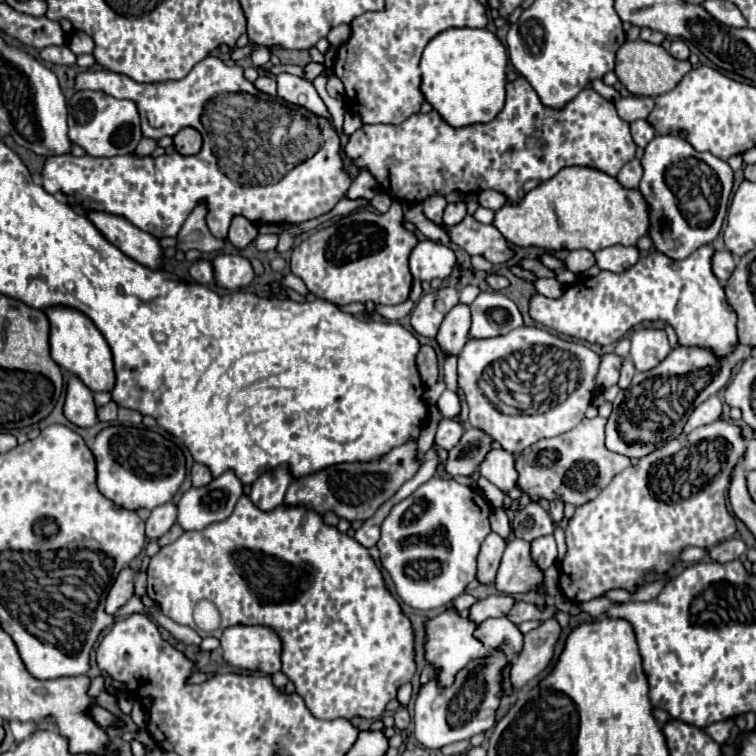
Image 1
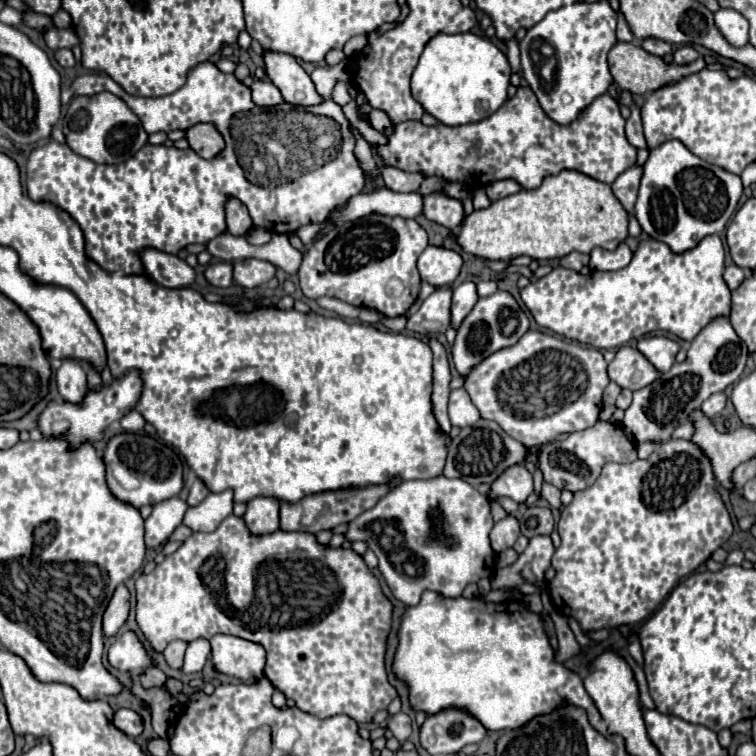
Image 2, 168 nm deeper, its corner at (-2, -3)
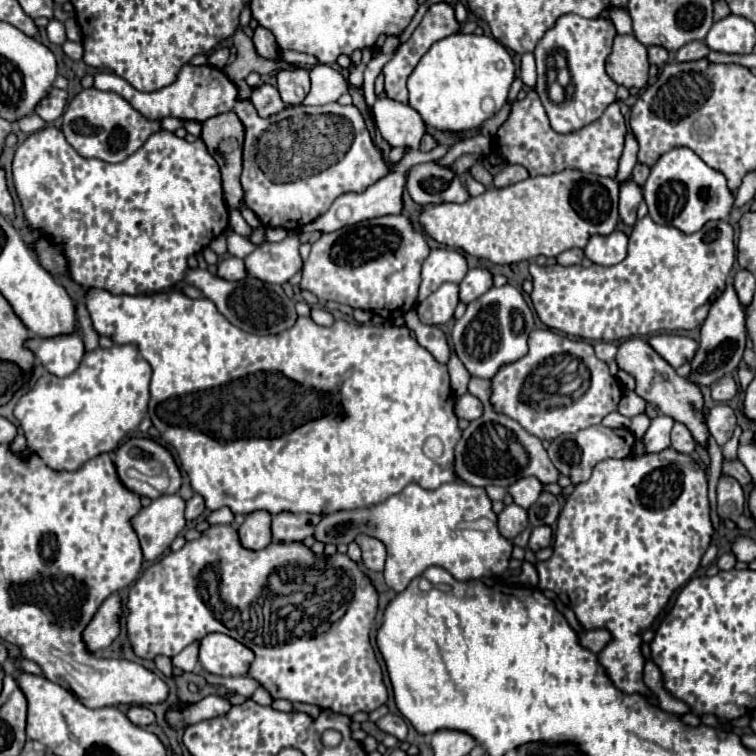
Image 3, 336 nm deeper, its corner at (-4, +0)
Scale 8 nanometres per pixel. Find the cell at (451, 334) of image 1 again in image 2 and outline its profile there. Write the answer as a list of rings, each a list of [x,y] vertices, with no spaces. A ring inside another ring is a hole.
[[[462,282],[460,286],[454,288],[454,298],[452,298],[452,324],[454,328],[460,326],[460,322],[468,316],[468,312],[474,308],[478,302],[478,292],[474,282]]]

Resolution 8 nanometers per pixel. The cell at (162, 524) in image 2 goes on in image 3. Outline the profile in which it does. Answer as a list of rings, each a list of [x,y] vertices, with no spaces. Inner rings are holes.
[[[160,495],[132,519],[144,559],[154,561],[166,553],[184,529],[184,499],[180,495]]]

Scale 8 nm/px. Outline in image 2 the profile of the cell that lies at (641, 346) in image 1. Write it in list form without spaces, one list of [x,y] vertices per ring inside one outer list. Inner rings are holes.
[[[650,336],[638,340],[638,350],[660,370],[668,372],[672,364],[676,362],[676,354],[680,350],[680,344],[676,340],[670,340],[666,336]]]

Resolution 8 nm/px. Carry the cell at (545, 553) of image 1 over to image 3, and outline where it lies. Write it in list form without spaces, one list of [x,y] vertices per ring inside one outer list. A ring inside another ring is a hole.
[[[542,525],[542,527],[536,527],[536,529],[532,531],[528,547],[530,547],[532,551],[540,551],[540,549],[548,547],[550,541],[552,541],[552,531],[550,531],[548,525]]]

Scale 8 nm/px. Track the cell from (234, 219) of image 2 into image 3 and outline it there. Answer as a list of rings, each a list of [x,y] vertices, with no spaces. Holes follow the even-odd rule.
[[[222,113],[216,117],[210,117],[202,123],[200,139],[204,141],[208,153],[216,159],[222,171],[222,189],[224,189],[224,201],[228,209],[244,209],[244,191],[240,185],[240,171],[242,171],[242,141],[244,141],[244,127],[240,119],[234,113]]]

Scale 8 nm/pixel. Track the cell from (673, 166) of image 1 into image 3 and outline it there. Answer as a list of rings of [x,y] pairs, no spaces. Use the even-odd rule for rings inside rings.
[[[674,147],[652,165],[650,177],[644,183],[644,201],[654,223],[676,227],[682,233],[696,233],[706,221],[728,219],[736,193],[730,191],[726,177],[708,167],[692,149]]]

